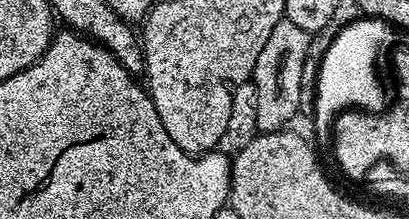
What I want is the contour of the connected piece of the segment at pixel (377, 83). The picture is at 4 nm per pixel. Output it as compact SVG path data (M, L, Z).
M359 19L352 21L332 42L320 61L320 74L316 77L316 133L327 138L337 117L345 111L363 111L383 113L390 104L390 89L384 86L384 77L380 74L380 64L392 45L393 26L385 21Z

